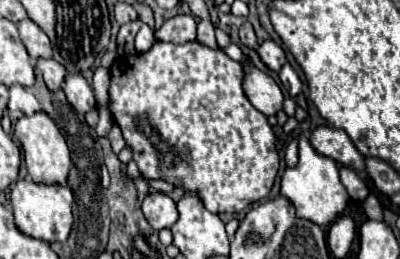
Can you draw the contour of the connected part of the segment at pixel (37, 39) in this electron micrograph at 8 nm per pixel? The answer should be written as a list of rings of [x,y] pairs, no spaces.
[[[22,20],[16,26],[18,26],[20,38],[22,38],[22,42],[24,42],[32,60],[52,58],[52,46],[50,46],[48,36],[32,20]]]

